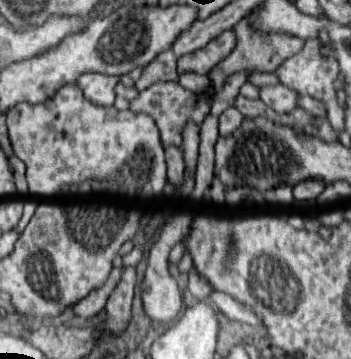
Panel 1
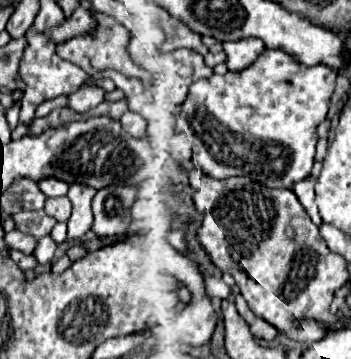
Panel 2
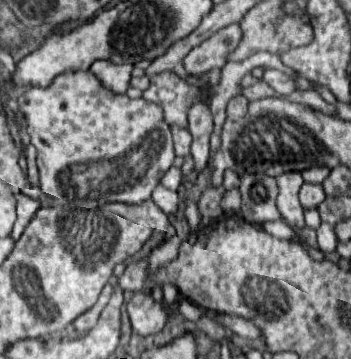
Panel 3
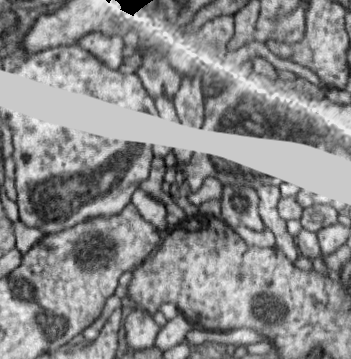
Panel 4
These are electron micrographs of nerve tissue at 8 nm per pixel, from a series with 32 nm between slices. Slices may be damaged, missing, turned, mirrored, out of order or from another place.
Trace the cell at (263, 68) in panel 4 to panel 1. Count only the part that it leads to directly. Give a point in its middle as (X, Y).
(281, 100)

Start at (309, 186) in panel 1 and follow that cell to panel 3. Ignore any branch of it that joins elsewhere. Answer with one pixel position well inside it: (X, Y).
(318, 175)

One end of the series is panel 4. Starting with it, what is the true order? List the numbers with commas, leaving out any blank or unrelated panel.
4, 3, 2, 1

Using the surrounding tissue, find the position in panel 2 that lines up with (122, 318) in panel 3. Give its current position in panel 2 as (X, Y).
(223, 328)

